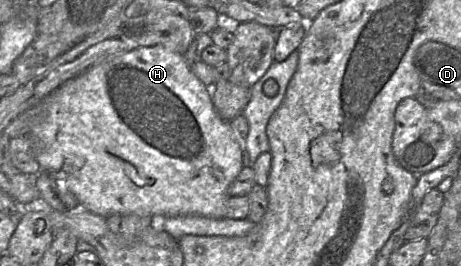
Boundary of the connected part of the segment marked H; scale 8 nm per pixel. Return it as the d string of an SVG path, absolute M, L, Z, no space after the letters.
M163 45L140 47L104 59L74 78L68 79L39 103L29 108L31 129L36 137L36 159L41 171L51 174L79 201L80 208L108 218L111 215L135 214L143 217L198 215L212 219L227 219L229 187L243 168L242 153L230 122L220 118L212 102L212 90L192 73L184 56Z

